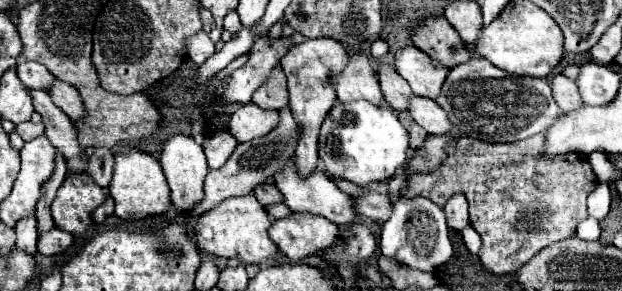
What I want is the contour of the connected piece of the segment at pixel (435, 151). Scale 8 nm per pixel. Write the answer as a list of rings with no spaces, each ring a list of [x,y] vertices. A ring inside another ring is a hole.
[[[449,134],[449,136],[431,136],[425,140],[425,156],[417,156],[411,160],[411,172],[423,172],[427,174],[429,170],[435,170],[441,160],[445,160],[445,146],[449,140],[457,138],[455,134]]]

